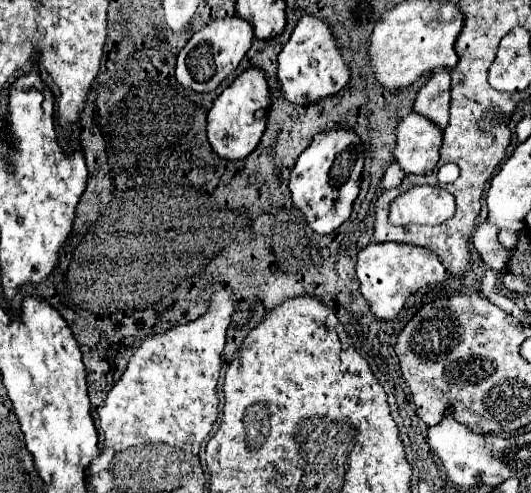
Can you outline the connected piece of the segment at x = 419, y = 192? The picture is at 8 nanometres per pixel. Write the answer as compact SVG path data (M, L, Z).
M420 185L412 187L390 205L392 225L440 225L454 215L456 203L450 193L442 187Z

